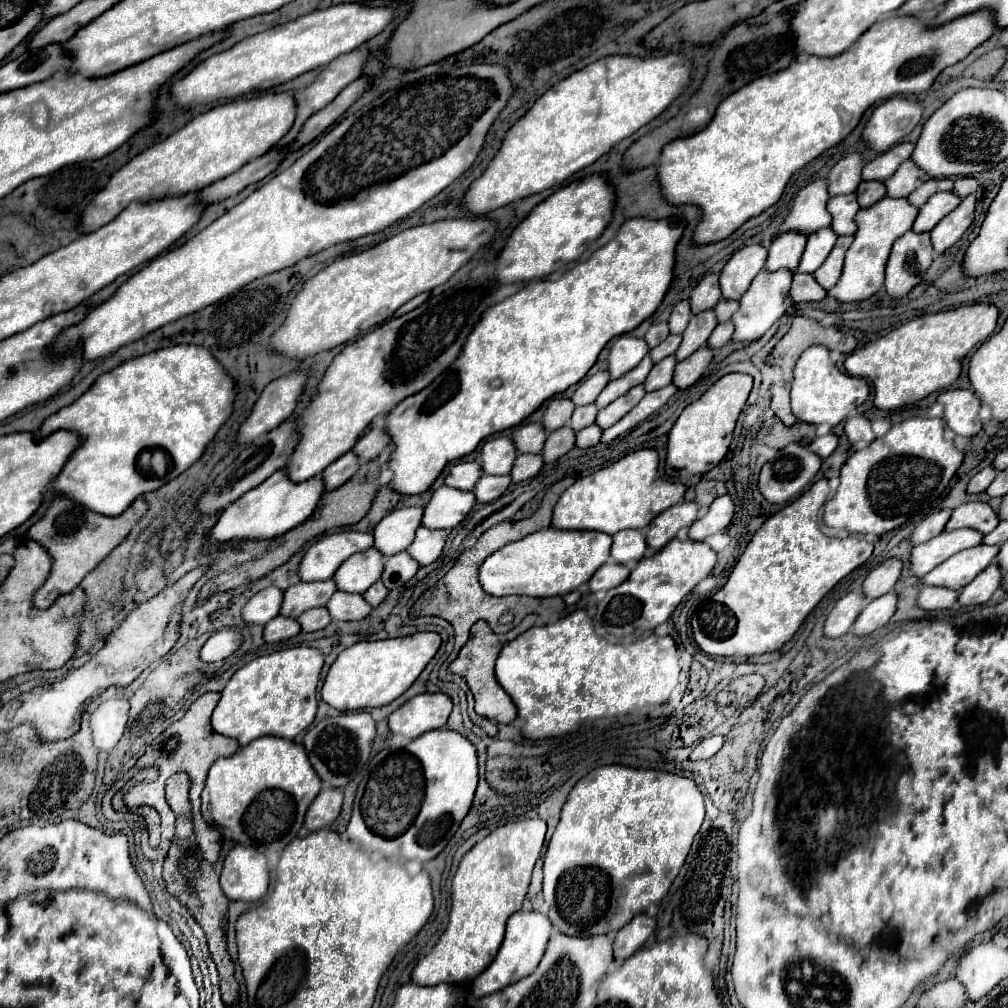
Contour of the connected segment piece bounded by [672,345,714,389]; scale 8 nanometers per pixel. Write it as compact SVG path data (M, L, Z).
M706 345L706 347L700 347L694 355L690 355L690 359L684 359L676 365L676 371L674 371L674 385L678 389L686 389L690 385L694 385L700 375L706 371L706 367L710 365L714 357L714 351Z

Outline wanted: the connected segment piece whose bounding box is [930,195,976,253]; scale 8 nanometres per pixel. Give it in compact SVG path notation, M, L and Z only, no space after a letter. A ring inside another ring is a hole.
M976 195L964 197L962 203L950 215L946 215L946 219L942 219L942 223L938 223L938 227L934 227L934 231L930 231L932 245L938 253L952 247L972 225L974 205L976 205Z

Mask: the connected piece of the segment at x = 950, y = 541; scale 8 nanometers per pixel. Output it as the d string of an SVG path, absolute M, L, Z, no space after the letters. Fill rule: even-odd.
M958 529L958 531L942 531L934 539L920 543L912 549L910 569L914 575L924 577L928 571L944 563L948 557L962 549L970 549L982 543L982 533L974 529Z

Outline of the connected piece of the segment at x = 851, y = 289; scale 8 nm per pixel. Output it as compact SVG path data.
M884 197L872 207L860 209L856 213L856 223L858 231L854 235L854 243L846 251L846 261L842 269L842 279L828 291L834 299L842 303L852 303L852 301L862 301L870 295L874 295L882 285L884 285L884 267L892 249L892 243L904 235L906 231L912 229L912 223L918 215L918 209L908 201L908 199L894 199L894 197Z

